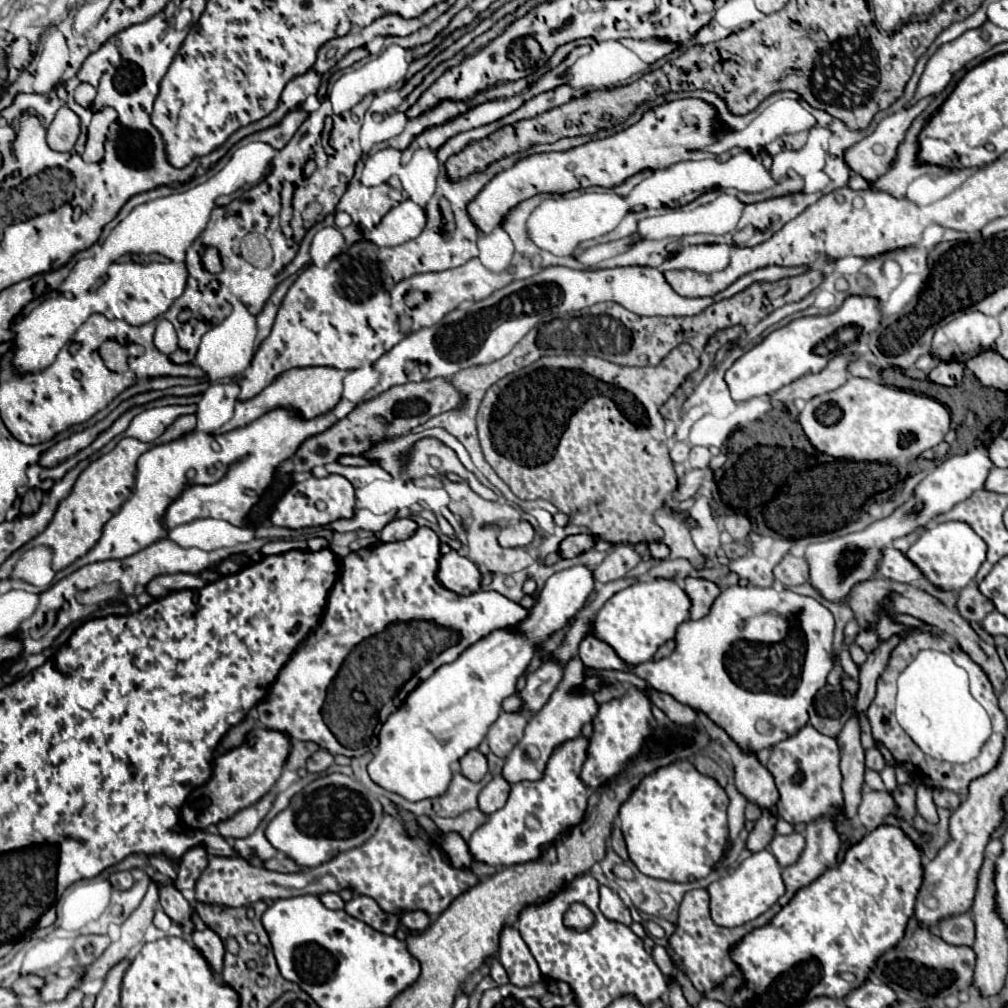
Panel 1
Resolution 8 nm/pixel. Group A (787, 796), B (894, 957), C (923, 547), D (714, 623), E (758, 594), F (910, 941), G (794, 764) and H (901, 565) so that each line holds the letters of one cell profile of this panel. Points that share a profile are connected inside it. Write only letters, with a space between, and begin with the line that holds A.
A G
B F
C
D E
H

